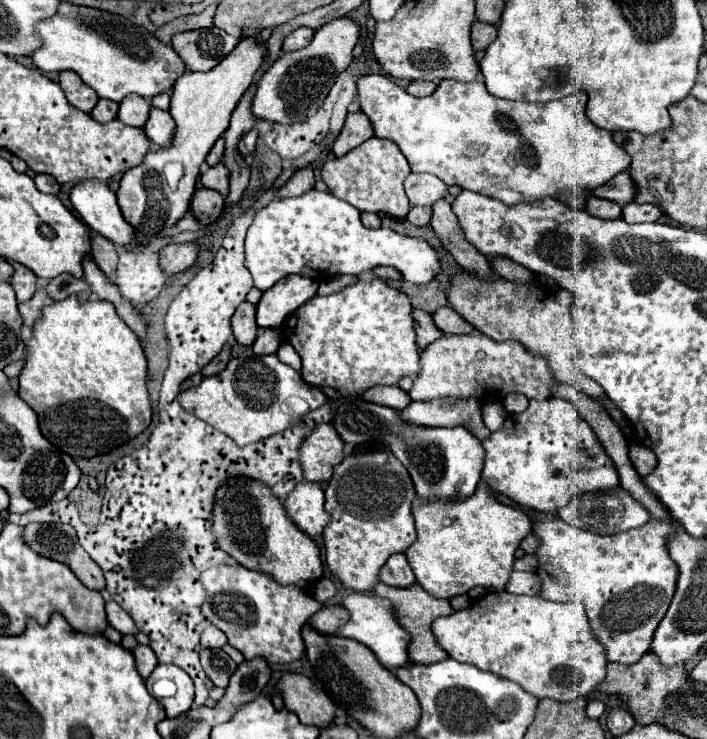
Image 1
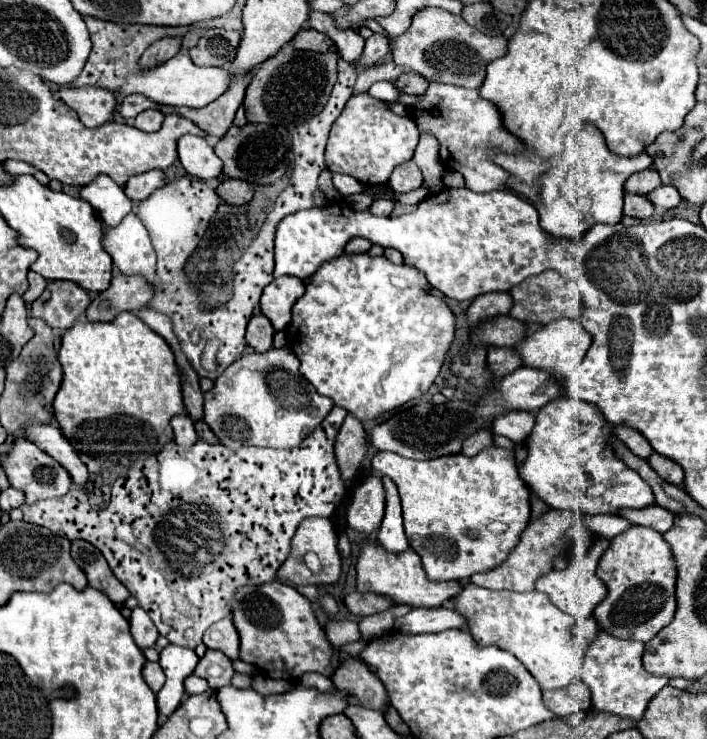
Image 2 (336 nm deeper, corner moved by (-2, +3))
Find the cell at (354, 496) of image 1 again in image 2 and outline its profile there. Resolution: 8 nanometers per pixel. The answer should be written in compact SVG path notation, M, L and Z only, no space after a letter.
M375 474L367 476L353 492L347 508L347 524L355 532L371 536L379 530L385 514L385 486Z

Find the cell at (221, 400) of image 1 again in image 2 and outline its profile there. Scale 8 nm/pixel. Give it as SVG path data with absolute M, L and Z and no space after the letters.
M271 348L263 354L251 352L235 360L215 380L213 390L203 394L205 422L221 444L231 450L241 446L295 448L309 436L333 408L333 400L323 398L301 376L299 358L287 348Z

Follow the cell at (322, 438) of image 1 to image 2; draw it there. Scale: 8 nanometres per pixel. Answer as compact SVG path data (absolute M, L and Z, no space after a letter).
M349 414L335 440L335 458L343 480L349 480L357 474L365 452L367 452L367 434L361 422Z

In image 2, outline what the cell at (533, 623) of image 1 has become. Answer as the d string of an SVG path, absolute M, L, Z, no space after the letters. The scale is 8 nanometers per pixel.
M467 584L453 598L453 608L467 620L467 630L479 646L497 644L497 648L517 656L539 682L541 690L565 688L573 680L581 678L583 652L587 646L585 638L581 634L573 634L577 620L567 616L567 612L559 612L559 608L555 608L555 604L551 604L549 596L543 596L543 592L487 590Z

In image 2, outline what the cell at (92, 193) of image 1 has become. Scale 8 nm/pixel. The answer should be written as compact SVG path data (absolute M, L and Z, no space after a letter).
M133 212L119 226L105 226L103 248L123 274L141 274L149 282L155 280L155 250L147 228Z

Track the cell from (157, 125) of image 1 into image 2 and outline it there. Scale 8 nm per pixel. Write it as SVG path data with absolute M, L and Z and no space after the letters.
M185 134L177 142L183 168L201 180L211 180L221 174L221 160L213 152L213 144L201 136Z

